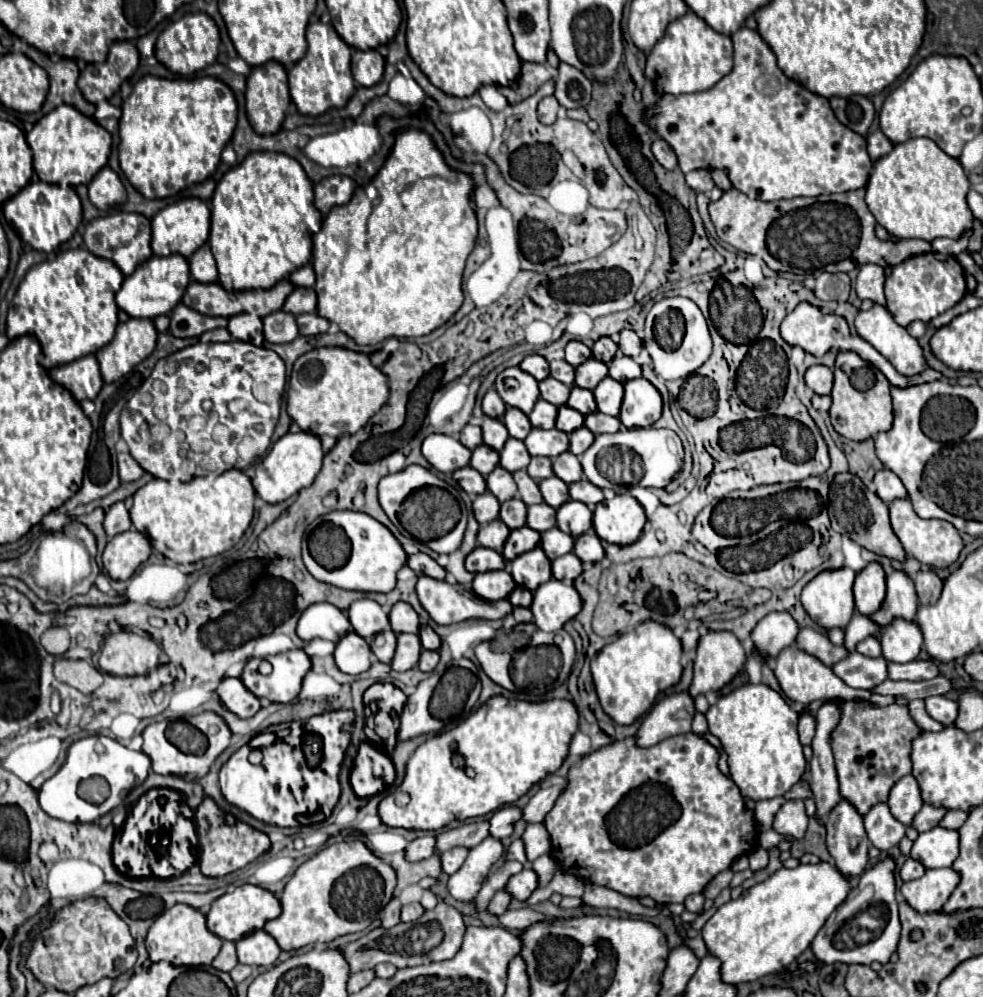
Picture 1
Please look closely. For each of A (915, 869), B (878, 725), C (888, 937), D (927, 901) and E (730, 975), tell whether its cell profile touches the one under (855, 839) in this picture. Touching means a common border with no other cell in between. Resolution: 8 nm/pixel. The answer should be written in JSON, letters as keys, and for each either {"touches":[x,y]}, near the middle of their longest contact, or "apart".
{"A":"apart","B":{"touches":[852,806]},"C":{"touches":[862,873]},"D":"apart","E":{"touches":[841,871]}}

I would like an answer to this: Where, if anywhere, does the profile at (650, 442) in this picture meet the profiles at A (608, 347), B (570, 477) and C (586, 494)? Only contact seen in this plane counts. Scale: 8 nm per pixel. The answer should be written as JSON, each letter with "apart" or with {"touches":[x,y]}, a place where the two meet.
{"A":"apart","B":{"touches":[580,465]},"C":{"touches":[591,482]}}

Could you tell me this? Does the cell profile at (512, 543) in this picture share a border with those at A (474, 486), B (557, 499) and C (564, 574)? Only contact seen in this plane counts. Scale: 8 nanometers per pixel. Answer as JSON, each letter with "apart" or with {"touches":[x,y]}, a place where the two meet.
{"A":"apart","B":"apart","C":"apart"}

